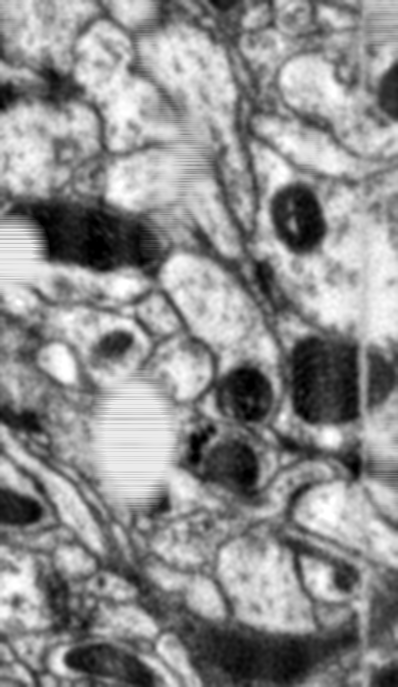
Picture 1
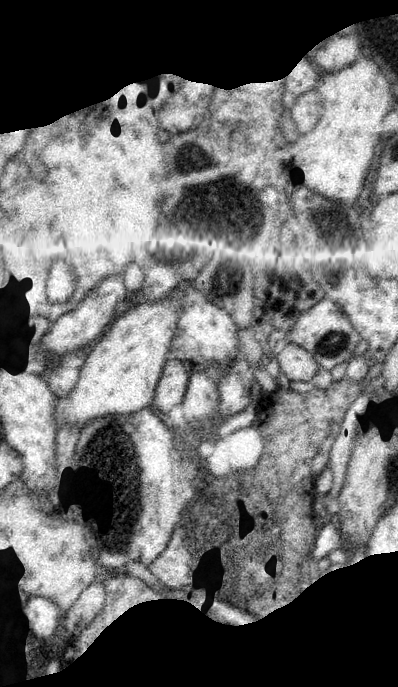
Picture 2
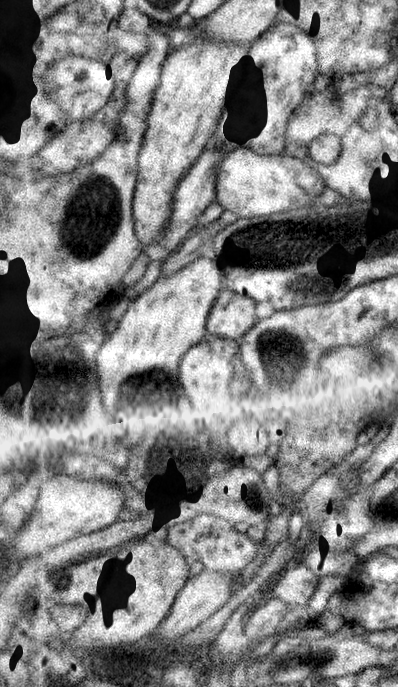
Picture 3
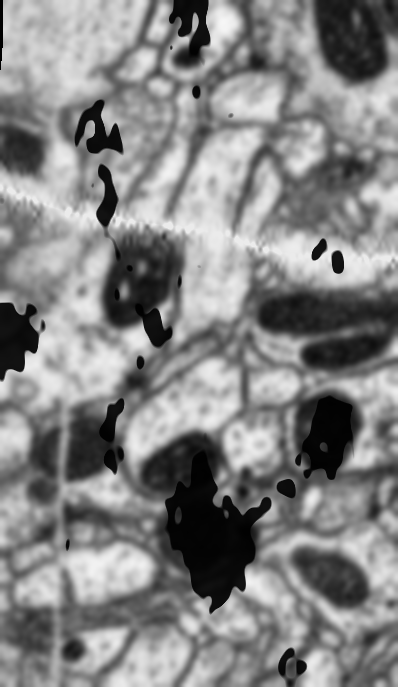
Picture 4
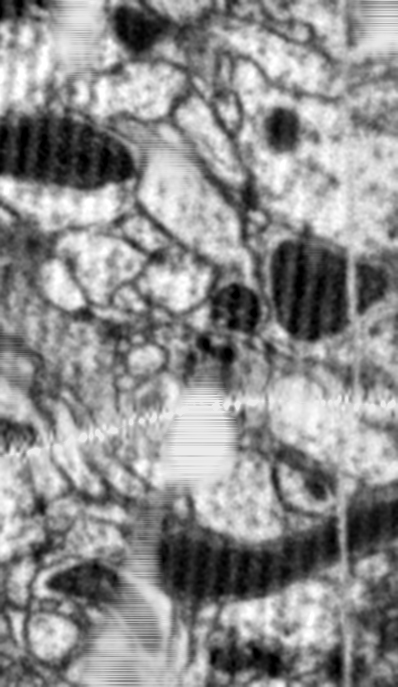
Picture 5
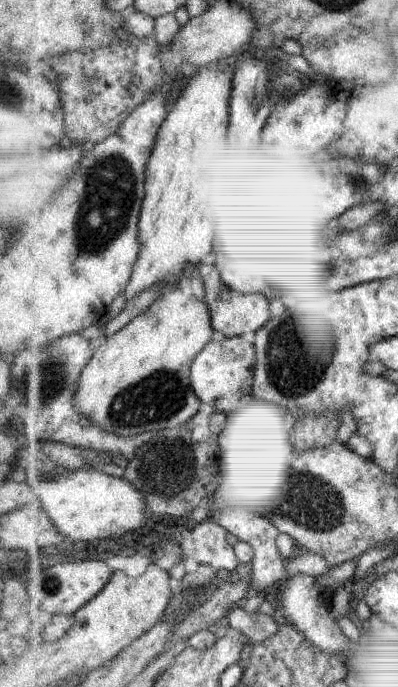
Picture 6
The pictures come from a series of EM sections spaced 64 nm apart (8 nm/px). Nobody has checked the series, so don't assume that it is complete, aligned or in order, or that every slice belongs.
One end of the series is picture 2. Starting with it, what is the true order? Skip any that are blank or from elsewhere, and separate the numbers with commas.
2, 5, 1, 3, 4, 6

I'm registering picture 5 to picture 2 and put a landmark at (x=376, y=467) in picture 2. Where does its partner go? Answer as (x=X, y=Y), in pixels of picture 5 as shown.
(x=25, y=419)

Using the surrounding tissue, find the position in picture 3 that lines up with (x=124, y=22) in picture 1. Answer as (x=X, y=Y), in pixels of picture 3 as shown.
(x=265, y=23)

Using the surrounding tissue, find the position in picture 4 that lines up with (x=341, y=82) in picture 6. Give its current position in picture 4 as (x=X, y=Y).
(x=360, y=154)

